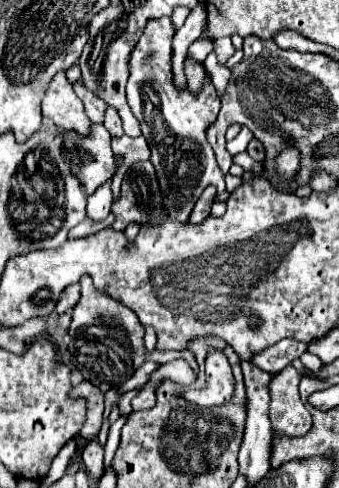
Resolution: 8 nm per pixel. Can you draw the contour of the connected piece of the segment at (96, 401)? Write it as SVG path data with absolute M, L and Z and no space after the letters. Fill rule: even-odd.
M82 382L70 390L70 398L84 398L86 404L86 422L80 430L80 438L98 434L102 426L102 412L104 412L104 394L96 388L90 386L90 382Z

